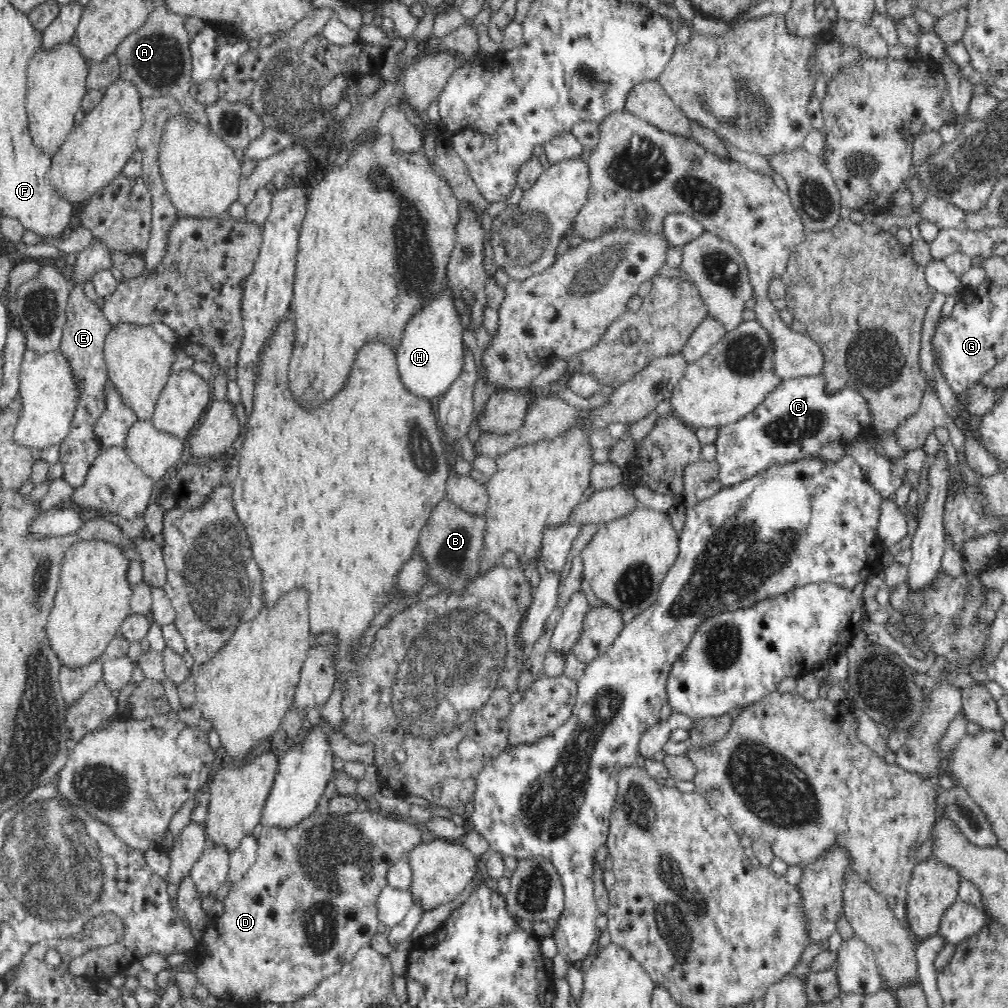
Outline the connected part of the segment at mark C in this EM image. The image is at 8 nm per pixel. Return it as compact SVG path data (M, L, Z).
M823 373L781 380L780 385L765 400L738 422L722 426L714 442L720 465L718 477L724 487L734 486L770 469L773 465L786 465L806 458L816 457L828 443L852 443L859 435L866 436L871 430L871 410L864 396L853 389L829 390Z

